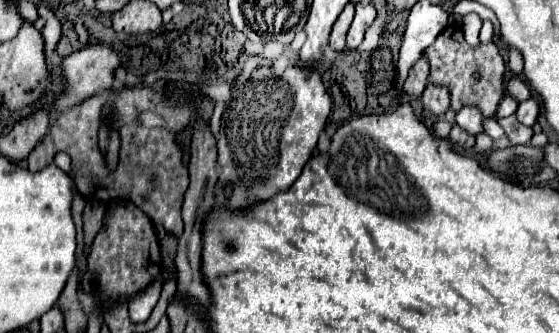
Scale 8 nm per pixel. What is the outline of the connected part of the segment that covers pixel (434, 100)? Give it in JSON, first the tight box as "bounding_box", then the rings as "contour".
{"bounding_box":[422,84,450,116],"contour":[[[428,84],[424,94],[422,94],[422,102],[424,108],[428,108],[432,114],[442,116],[446,114],[446,110],[450,108],[450,98],[448,98],[448,90],[444,90],[442,86],[432,86]]]}

